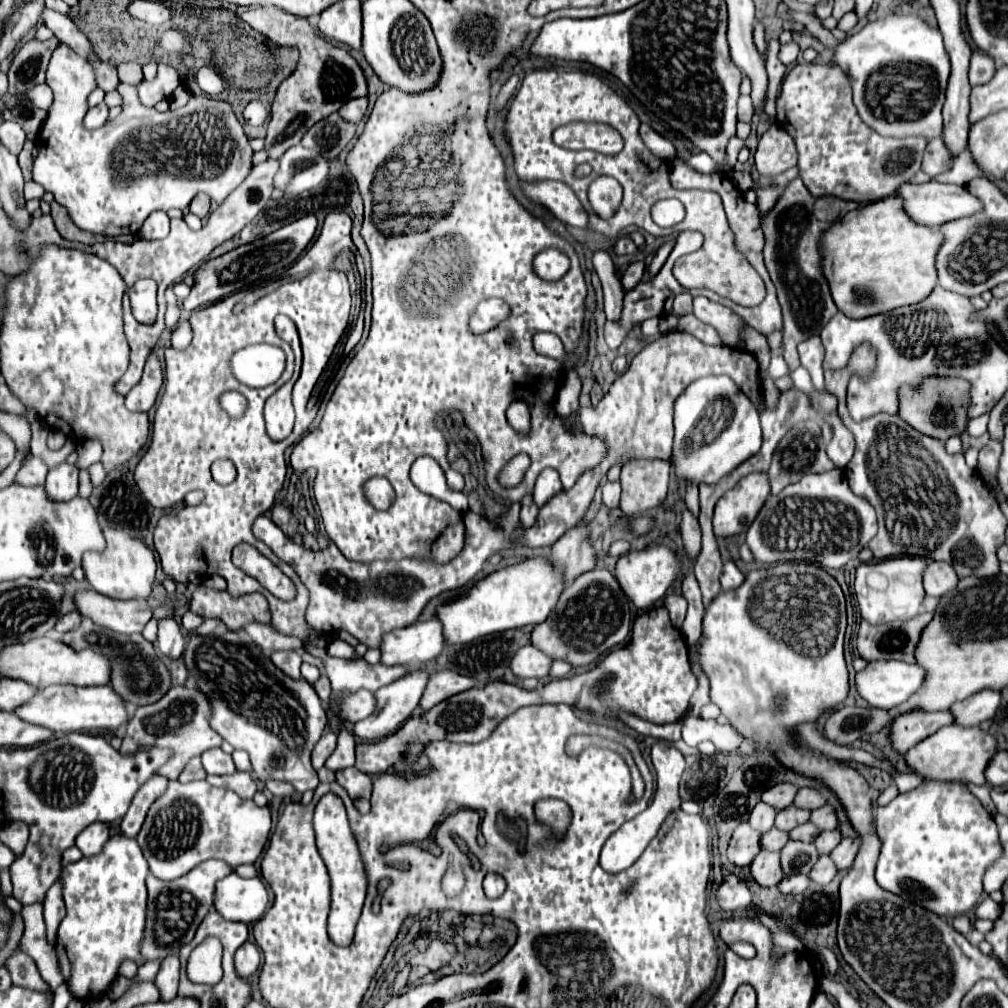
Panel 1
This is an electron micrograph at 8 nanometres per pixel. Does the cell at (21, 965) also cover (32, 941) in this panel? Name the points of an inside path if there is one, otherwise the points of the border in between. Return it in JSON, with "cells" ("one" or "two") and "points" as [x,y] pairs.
{"cells":"two","points":[[20,953],[30,955],[30,958],[35,960],[42,978],[50,985],[51,991]]}

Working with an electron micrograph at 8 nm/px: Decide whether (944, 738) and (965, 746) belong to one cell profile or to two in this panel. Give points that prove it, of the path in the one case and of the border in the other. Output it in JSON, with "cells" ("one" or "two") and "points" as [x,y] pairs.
{"cells":"one","points":[[954,746]]}

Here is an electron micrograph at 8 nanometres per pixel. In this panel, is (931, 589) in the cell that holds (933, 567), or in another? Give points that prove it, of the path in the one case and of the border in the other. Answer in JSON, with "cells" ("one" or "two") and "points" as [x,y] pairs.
{"cells":"one","points":[[930,578]]}

